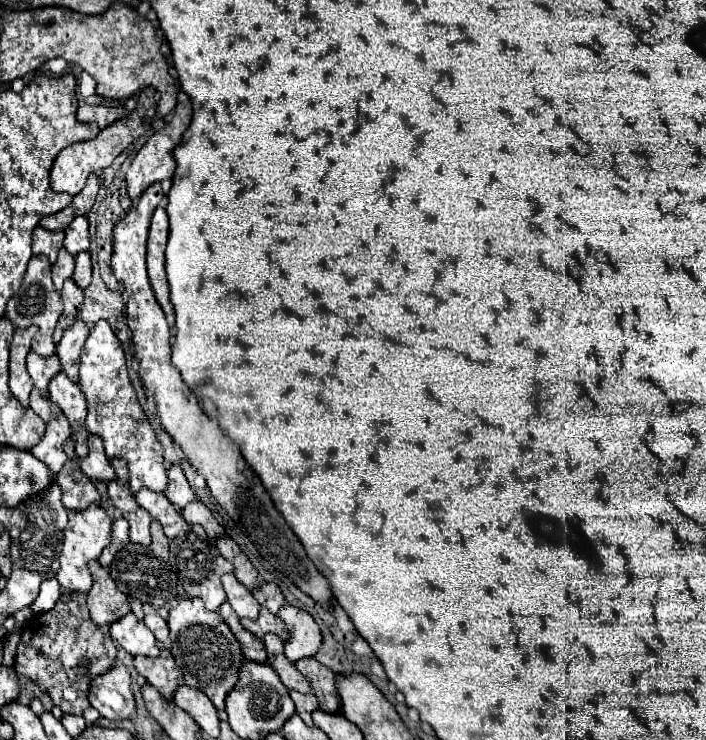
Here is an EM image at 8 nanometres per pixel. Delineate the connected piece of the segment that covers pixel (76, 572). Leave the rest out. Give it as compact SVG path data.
M90 505L82 511L68 511L68 525L64 529L64 541L60 551L60 571L56 579L68 591L88 591L92 587L92 577L88 571L88 561L98 559L102 549L110 543L110 525L112 517L100 505Z

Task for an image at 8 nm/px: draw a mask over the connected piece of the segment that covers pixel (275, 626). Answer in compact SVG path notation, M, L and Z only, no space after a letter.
M260 609L260 615L258 615L258 619L242 619L242 625L244 625L244 629L248 629L250 633L254 633L256 637L264 637L264 635L268 635L268 633L276 633L280 639L288 639L288 631L286 631L286 627L284 627L284 623L278 619L278 615L274 615L274 613L270 613L268 609Z

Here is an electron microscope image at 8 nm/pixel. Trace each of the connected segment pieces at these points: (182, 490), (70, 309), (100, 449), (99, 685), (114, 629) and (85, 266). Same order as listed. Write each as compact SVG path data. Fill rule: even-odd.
M178 463L170 465L170 469L168 469L168 489L164 493L176 505L176 509L182 509L196 499L192 487L190 487L186 475L184 475L182 465L178 465Z
M66 279L64 281L64 287L60 291L62 295L62 301L64 301L64 313L56 325L56 331L54 331L54 341L58 343L62 339L62 333L66 331L66 327L70 327L74 323L74 319L78 317L78 311L80 311L80 305L82 305L82 289L72 281L72 279Z
M96 435L88 437L88 455L84 459L80 459L80 469L92 479L92 481L112 481L114 479L114 469L106 457L104 451L104 443L102 439L98 439Z
M118 661L112 665L112 669L90 681L88 699L90 705L110 721L136 717L134 695L130 689L130 673L126 665Z
M128 613L110 625L110 635L118 641L130 655L146 655L156 657L158 647L152 631L148 631L146 623L140 621L134 613Z
M82 251L76 255L76 269L74 269L74 275L72 279L82 287L86 289L92 281L92 261L90 261L90 251Z

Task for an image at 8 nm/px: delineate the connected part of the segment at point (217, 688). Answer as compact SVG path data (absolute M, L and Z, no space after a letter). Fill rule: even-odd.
M190 597L180 601L168 615L168 627L172 635L172 655L184 673L184 683L200 689L222 711L226 693L236 685L242 651L240 643L232 635L218 611L206 611L202 599Z

